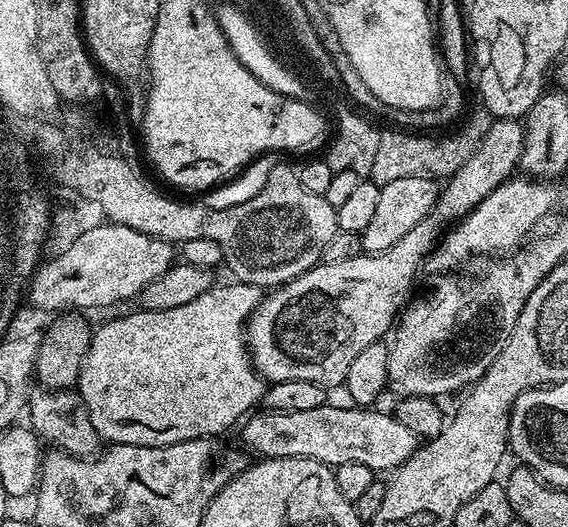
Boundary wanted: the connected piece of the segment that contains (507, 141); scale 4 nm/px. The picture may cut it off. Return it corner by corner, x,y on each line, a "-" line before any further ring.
492,119
489,134
485,134
481,146
473,150
473,158
469,158
461,170
446,177
431,213
421,218
421,222
417,222
417,226
413,226
413,230
403,235
393,247
384,252
345,258
345,262
320,262
297,279
268,291
248,318
245,329
247,350
251,353
255,371
271,384
290,380
317,382
328,390
334,390
338,384
339,387
346,385
349,366
353,366
357,354
361,354
365,346
380,343
384,339
383,335
392,331
397,313
408,301
407,294
415,282
419,267
422,269
426,265
428,256
435,251
435,245
439,243
448,225
462,220
478,204
485,202
485,198
489,198
497,186
512,179
519,168
522,153
523,124
519,120

